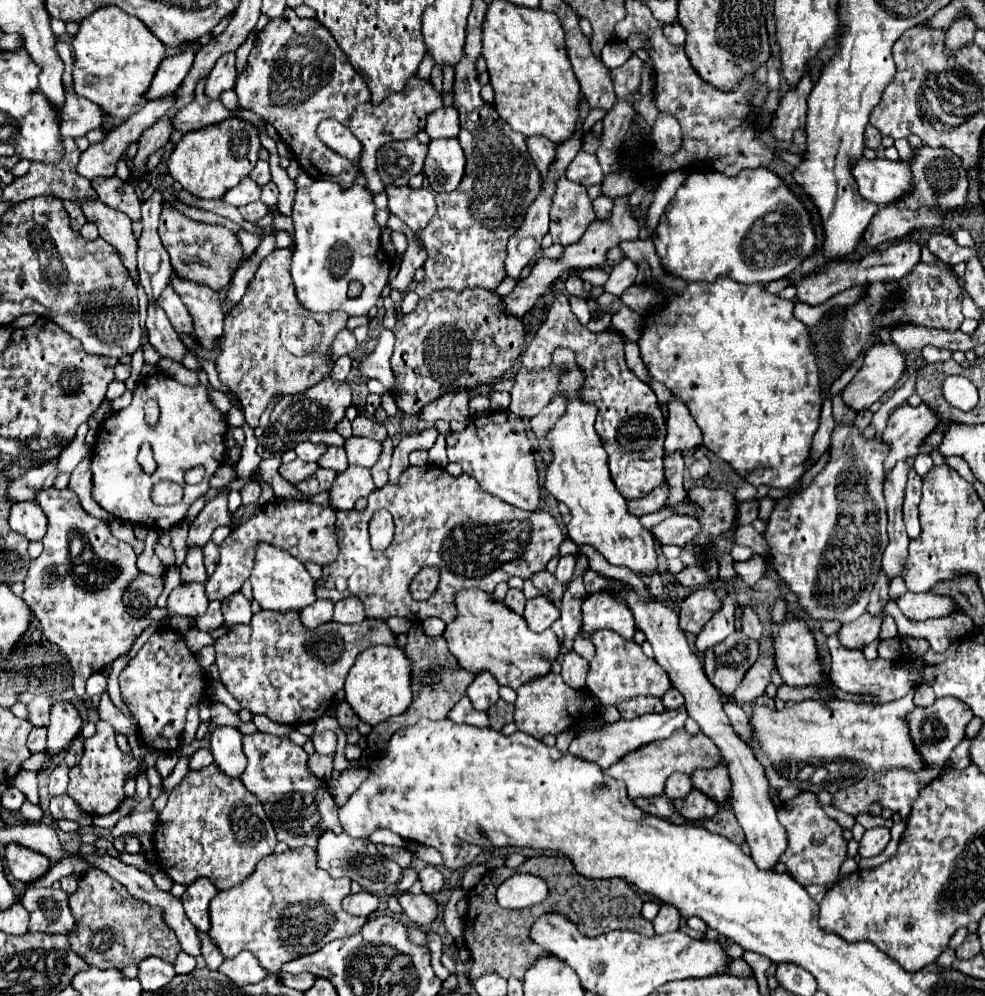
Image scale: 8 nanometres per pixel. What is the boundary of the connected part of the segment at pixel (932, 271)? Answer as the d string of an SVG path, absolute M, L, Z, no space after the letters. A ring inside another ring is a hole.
M916 264L916 268L904 276L900 282L874 282L868 286L866 296L846 310L846 318L842 324L840 334L840 362L852 364L858 354L880 340L878 332L884 326L900 326L900 324L914 324L914 326L928 326L928 328L942 328L942 330L958 330L964 316L960 310L962 304L962 288L954 272L944 264Z

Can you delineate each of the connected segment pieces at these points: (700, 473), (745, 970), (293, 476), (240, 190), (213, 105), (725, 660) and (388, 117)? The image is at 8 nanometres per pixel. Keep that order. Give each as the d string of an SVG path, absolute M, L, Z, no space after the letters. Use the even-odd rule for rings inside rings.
M708 458L694 460L694 462L690 464L690 468L688 468L688 472L690 472L690 478L694 478L694 480L698 480L698 478L704 478L704 476L708 474L708 470L710 470L710 460L708 460Z
M730 958L730 964L728 964L728 974L736 976L736 978L754 978L752 968L750 968L750 966L748 966L742 958L738 958L738 960Z
M296 458L296 460L288 462L288 464L282 464L278 472L290 484L298 484L300 480L306 480L308 476L314 476L316 470L318 470L318 464L316 462L304 462L304 460Z
M244 178L236 188L228 190L222 200L232 204L232 206L242 206L242 204L256 202L256 200L260 200L260 186L254 180Z
M200 80L196 86L196 96L194 102L188 104L178 112L174 118L174 128L182 132L192 132L200 130L212 124L218 124L220 120L232 118L232 112L224 108L220 100L208 100L204 94L205 80Z
M734 632L722 644L704 654L704 672L708 680L728 698L742 682L748 668L758 658L758 644L744 638L742 632Z
M286 8L282 16L270 20L260 32L254 44L254 54L248 58L234 90L242 108L260 114L276 128L280 140L284 140L294 152L294 158L308 176L314 180L340 182L342 188L350 188L358 176L358 168L322 144L316 136L320 120L340 120L364 144L360 168L374 194L384 192L386 188L376 170L378 148L392 140L408 140L416 136L416 132L424 130L426 114L442 108L440 92L434 90L430 78L420 78L418 74L408 80L402 92L391 94L384 102L374 106L366 82L360 74L356 74L334 36L320 22L298 18L292 8Z

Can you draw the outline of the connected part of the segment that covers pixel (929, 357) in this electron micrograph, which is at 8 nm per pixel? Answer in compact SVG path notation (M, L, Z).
M928 345L921 350L921 356L927 363L946 362L946 360L952 358L952 352Z

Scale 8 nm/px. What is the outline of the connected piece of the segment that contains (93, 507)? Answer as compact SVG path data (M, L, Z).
M82 460L82 462L76 466L76 470L74 470L72 478L70 478L68 488L78 494L82 508L84 508L90 516L94 516L94 518L108 518L108 516L110 516L110 514L106 514L106 512L96 504L96 500L92 500L92 470L90 470L90 460Z

